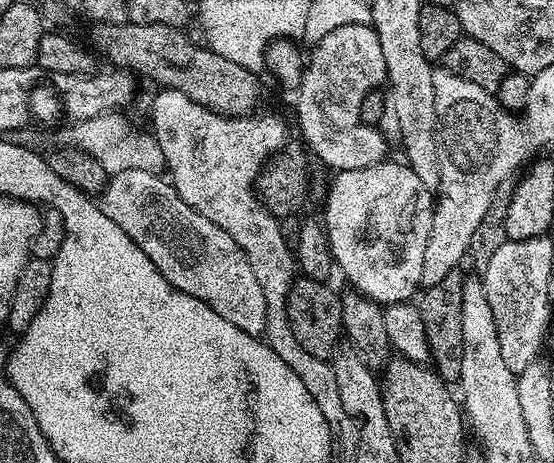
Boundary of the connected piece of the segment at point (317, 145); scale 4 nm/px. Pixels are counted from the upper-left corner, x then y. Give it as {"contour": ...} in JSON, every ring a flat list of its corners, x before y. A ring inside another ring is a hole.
{"contour":[[347,25,336,28,326,34,321,42,312,47,311,56,308,55,304,65,302,80,296,91,297,120,304,136,302,139,306,147,331,170,344,172,345,170,361,170,365,166,382,164,388,159,387,147,389,141,378,127,366,124,361,118,361,102,367,93,380,89,387,78,385,56,382,53,379,35,372,25]]}

